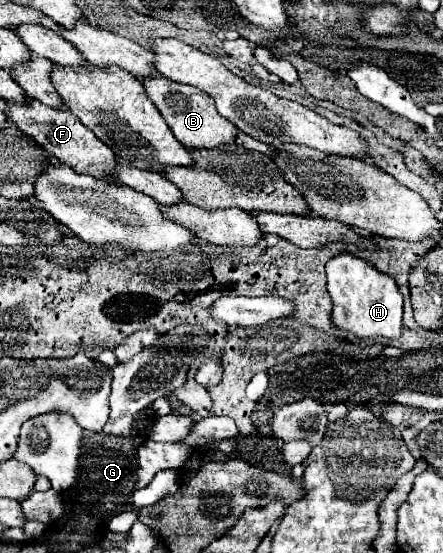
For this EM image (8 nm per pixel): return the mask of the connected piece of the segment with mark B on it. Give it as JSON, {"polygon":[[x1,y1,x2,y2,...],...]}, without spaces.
{"polygon":[[159,73,153,77,141,79,141,83,143,83,149,99,157,105,163,119,171,127,173,135,187,149,201,149,201,147,213,149,213,147,221,147,221,145,235,145,235,139,237,139,235,125,217,113,215,101,207,93,203,93,191,85,175,83]]}

